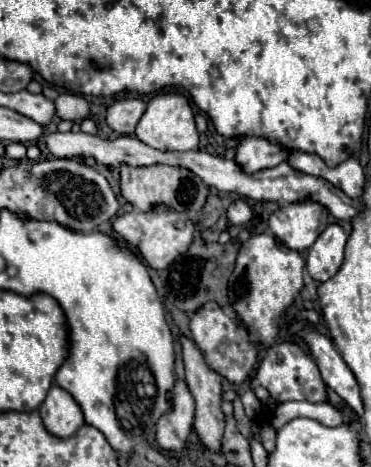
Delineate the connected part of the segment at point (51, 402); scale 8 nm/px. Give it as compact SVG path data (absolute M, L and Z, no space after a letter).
M57 384L51 386L47 398L39 406L39 414L45 422L45 428L59 438L73 436L85 422L81 406Z

